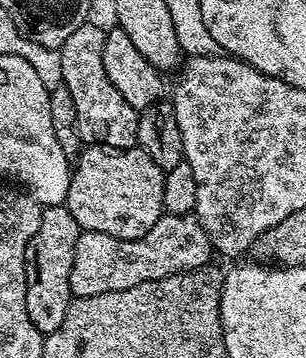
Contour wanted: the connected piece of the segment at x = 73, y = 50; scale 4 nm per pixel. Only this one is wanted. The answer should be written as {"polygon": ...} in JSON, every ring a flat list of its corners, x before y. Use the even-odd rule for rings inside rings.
{"polygon":[[95,22,83,23,59,47,62,63,63,86,70,91,74,106,78,109,78,133,85,144,113,149,137,146,138,121,140,116,110,85,106,69,102,66,102,45,105,28,95,27]]}

